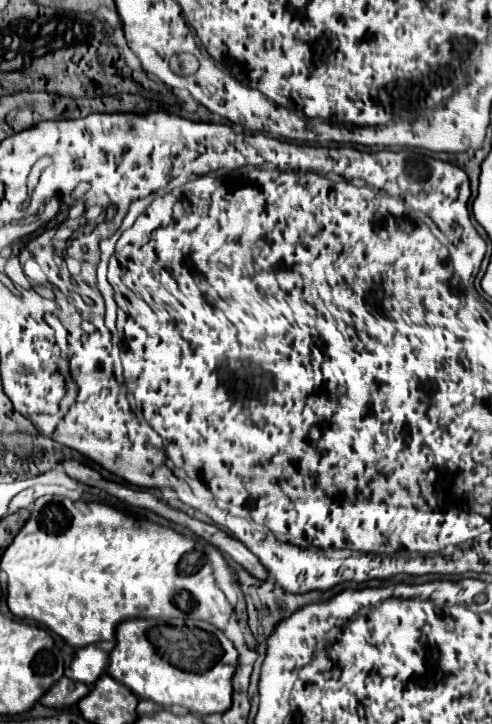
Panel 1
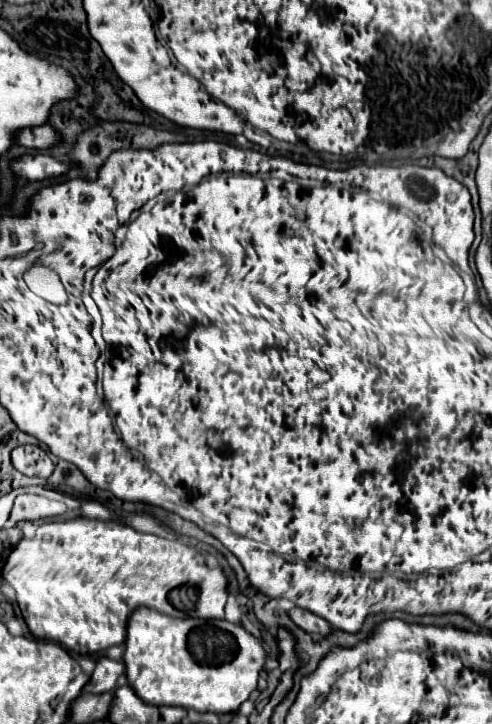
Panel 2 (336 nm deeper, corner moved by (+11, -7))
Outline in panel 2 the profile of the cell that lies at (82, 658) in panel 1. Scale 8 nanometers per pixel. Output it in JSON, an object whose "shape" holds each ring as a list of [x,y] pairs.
{"shape":[[[101,658],[91,674],[89,684],[85,686],[87,694],[103,694],[109,692],[117,686],[117,678],[125,672],[125,664],[111,660],[111,658]]]}

